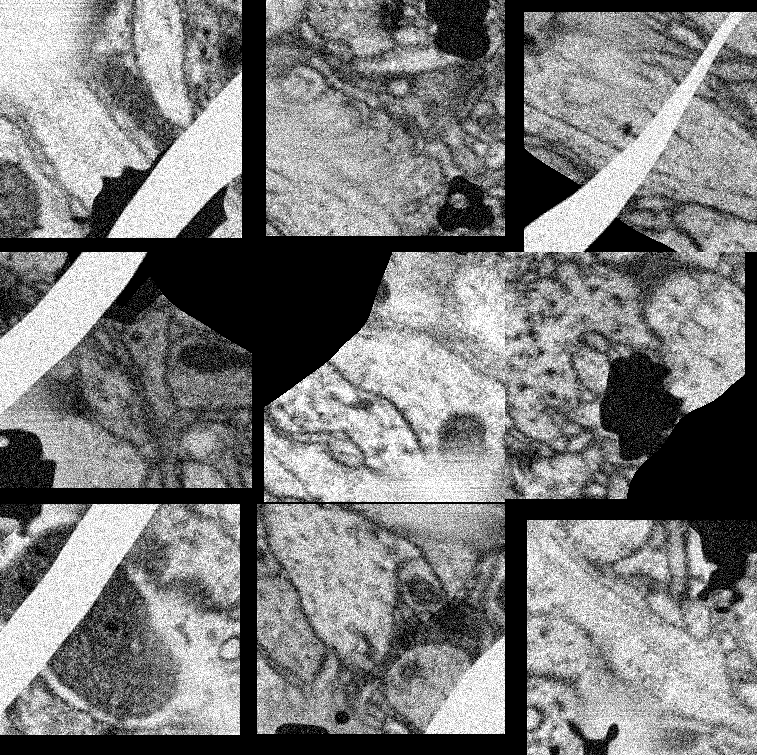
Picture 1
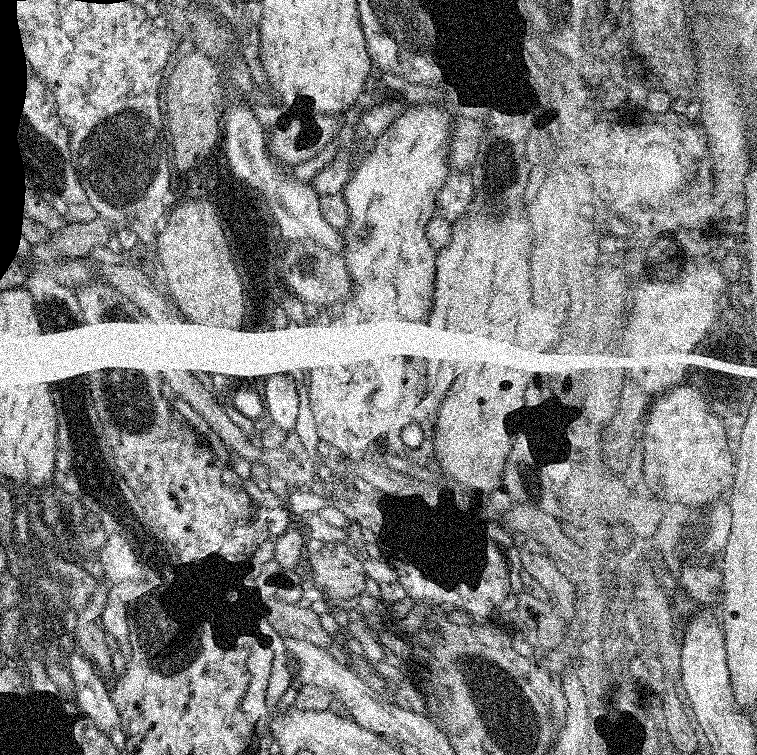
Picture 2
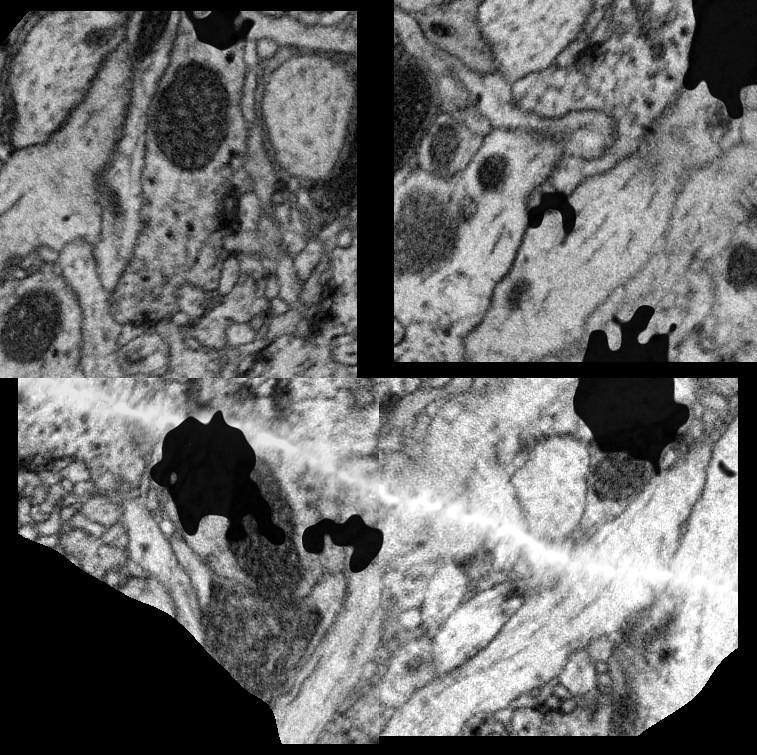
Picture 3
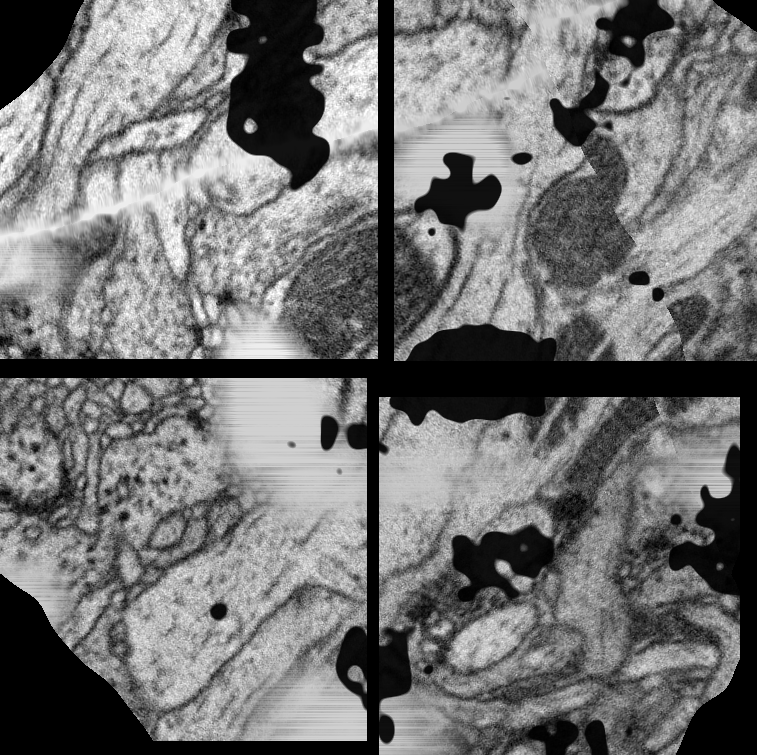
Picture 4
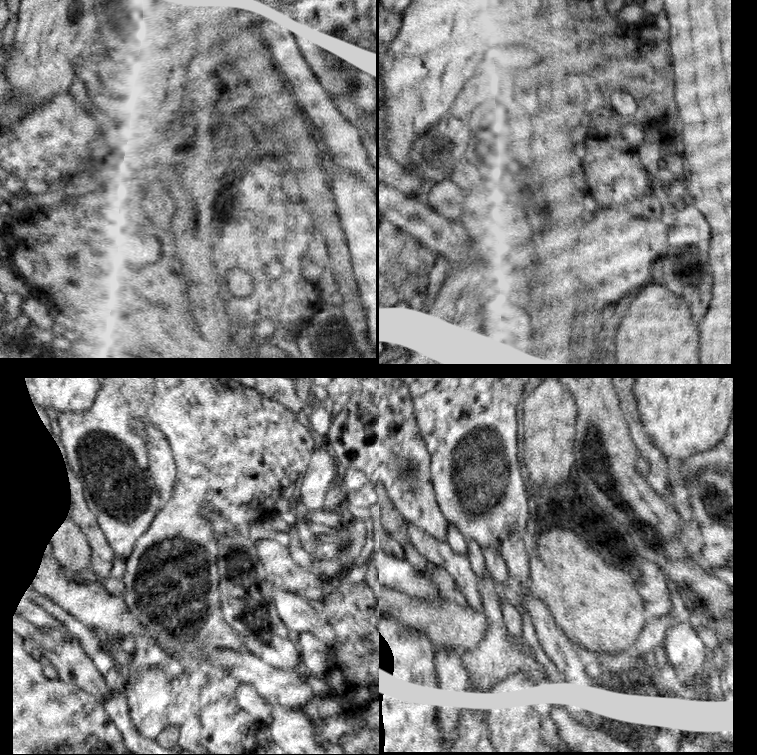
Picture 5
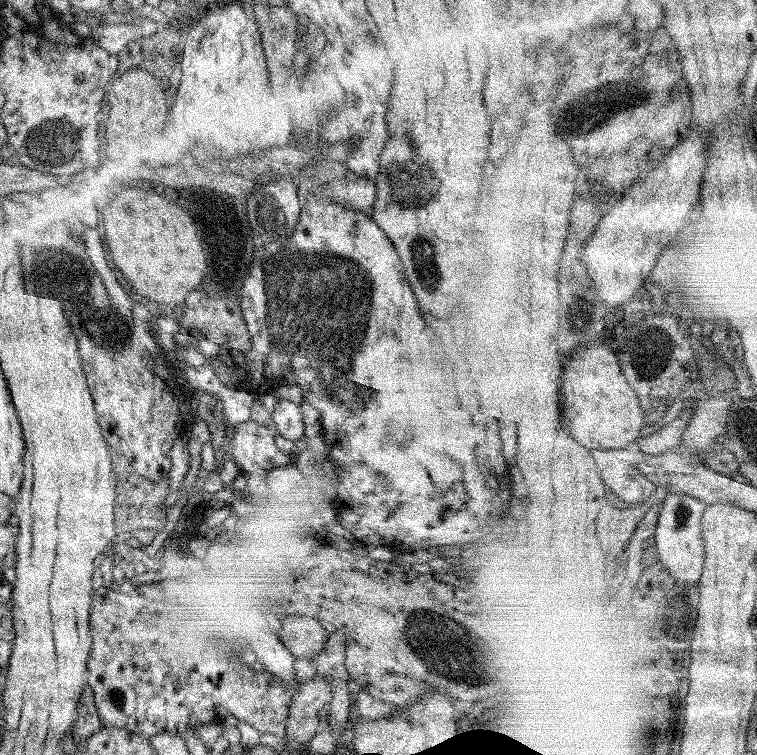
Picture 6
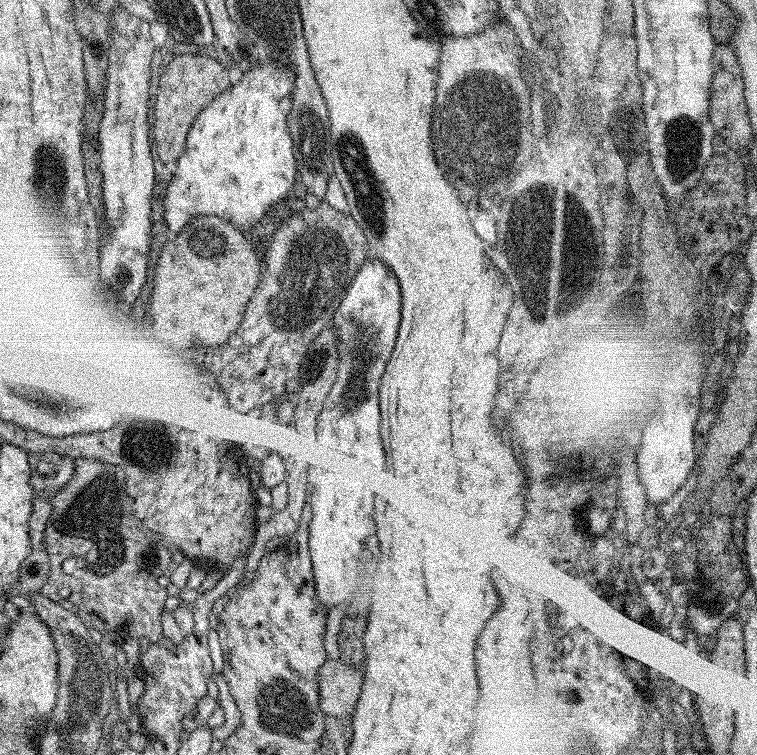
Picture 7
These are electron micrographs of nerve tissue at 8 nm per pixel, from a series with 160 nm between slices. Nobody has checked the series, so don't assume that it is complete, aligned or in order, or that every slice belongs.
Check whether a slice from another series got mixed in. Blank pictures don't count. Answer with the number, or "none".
none

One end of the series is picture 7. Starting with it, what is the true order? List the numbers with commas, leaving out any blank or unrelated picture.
7, 4, 1, 6, 3, 2, 5

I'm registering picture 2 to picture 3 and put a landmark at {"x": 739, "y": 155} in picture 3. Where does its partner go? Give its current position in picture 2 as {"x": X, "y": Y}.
{"x": 564, "y": 97}

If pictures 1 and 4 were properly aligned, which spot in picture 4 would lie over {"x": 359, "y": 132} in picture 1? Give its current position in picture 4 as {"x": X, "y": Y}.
{"x": 122, "y": 257}

